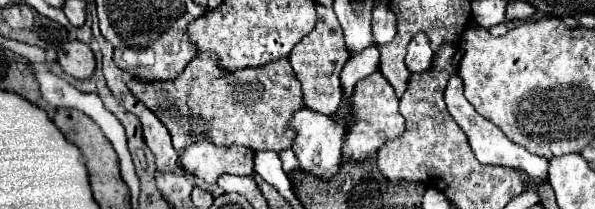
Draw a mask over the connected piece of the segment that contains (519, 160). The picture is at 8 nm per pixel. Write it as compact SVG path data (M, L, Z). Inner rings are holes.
M453 71L449 83L447 83L447 89L445 89L445 103L447 103L447 109L449 113L453 115L453 119L457 121L457 125L465 131L467 139L469 139L469 145L475 153L475 157L479 159L479 163L483 165L505 165L505 167L515 167L515 169L521 169L525 173L529 173L531 177L547 177L547 159L539 157L539 155L533 155L529 153L527 149L523 149L521 145L515 145L513 141L509 141L505 137L505 133L495 125L491 123L489 119L485 119L483 115L479 115L473 105L465 99L463 95L463 81L459 81L459 75L457 71Z

